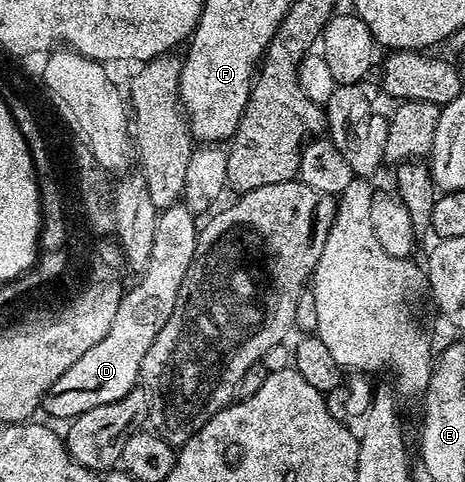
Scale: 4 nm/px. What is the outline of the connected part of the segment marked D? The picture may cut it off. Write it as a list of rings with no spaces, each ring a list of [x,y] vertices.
[[[176,203],[158,214],[152,255],[147,269],[138,278],[139,285],[120,296],[119,310],[113,319],[113,327],[109,327],[109,335],[105,335],[97,347],[89,347],[89,351],[85,351],[85,355],[81,355],[57,383],[53,383],[42,403],[49,416],[74,419],[85,411],[93,411],[93,407],[117,403],[117,399],[129,395],[129,391],[140,384],[139,368],[145,359],[145,351],[153,347],[157,335],[165,323],[169,323],[169,315],[173,315],[185,271],[189,271],[193,259],[196,236],[197,217],[186,205]]]

